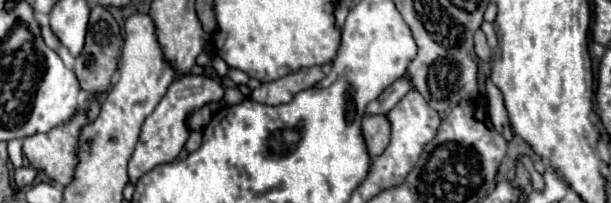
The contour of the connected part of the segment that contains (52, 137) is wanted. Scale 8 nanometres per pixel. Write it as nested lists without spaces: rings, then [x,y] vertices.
[[[82,110],[82,112],[76,112],[76,116],[72,120],[68,120],[66,124],[62,126],[56,126],[52,128],[50,132],[46,134],[34,134],[34,136],[28,136],[24,140],[24,156],[28,158],[30,166],[44,172],[50,180],[54,180],[56,184],[60,186],[68,186],[72,180],[74,180],[74,168],[78,164],[78,158],[76,158],[76,152],[78,152],[78,140],[80,140],[80,132],[82,128],[88,124],[88,112]]]

